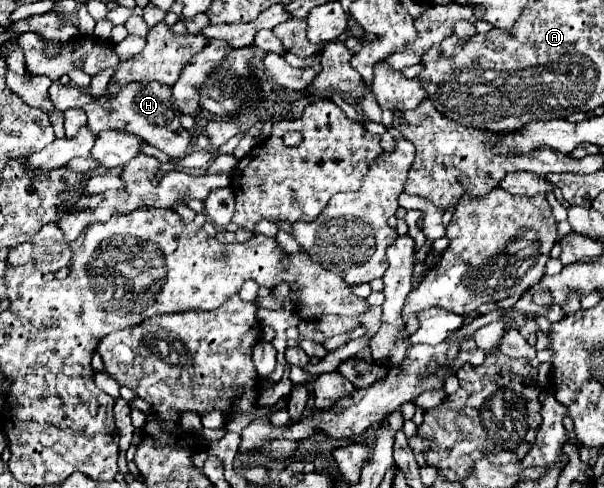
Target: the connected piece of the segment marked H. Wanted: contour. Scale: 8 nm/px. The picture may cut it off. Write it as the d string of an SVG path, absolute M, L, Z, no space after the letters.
M53 81L53 85L49 87L49 97L53 101L53 105L59 111L67 111L71 107L81 107L85 109L89 123L87 127L93 133L99 133L103 129L127 129L135 135L139 135L143 141L147 141L149 145L157 147L159 151L167 153L171 157L171 161L179 161L187 155L187 149L191 145L191 135L189 131L185 131L179 123L181 113L175 107L173 99L171 99L171 87L167 85L159 85L159 83L151 83L151 85L127 85L127 89L121 89L119 95L113 97L113 111L107 113L103 109L105 99L101 97L99 101L93 101L89 97L87 89L81 89L77 85L61 85L59 81Z

